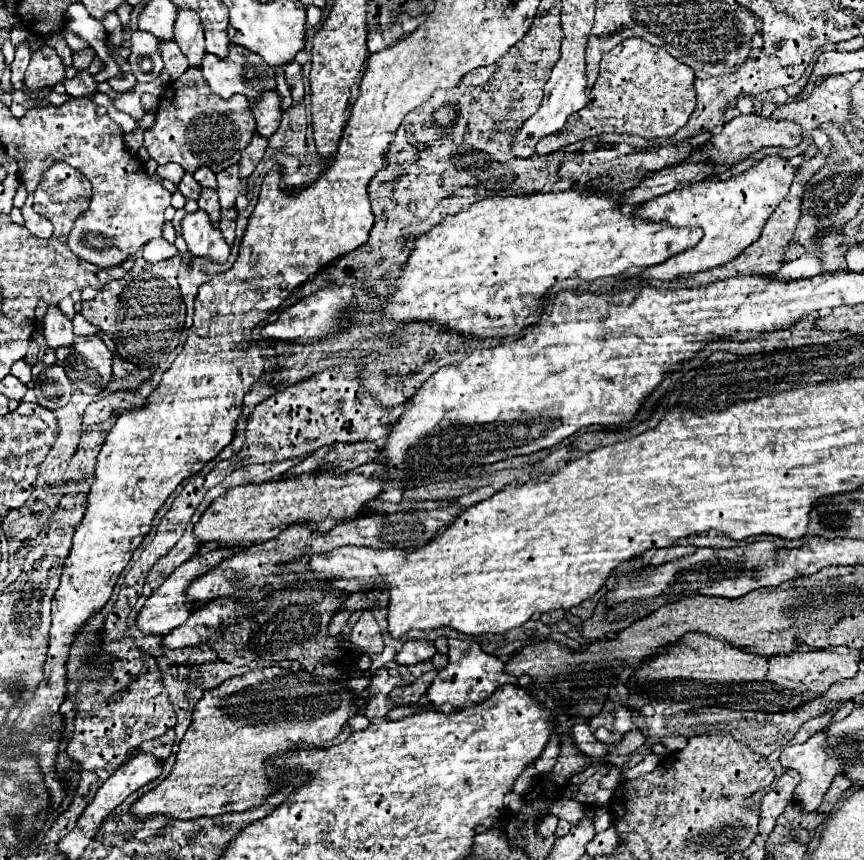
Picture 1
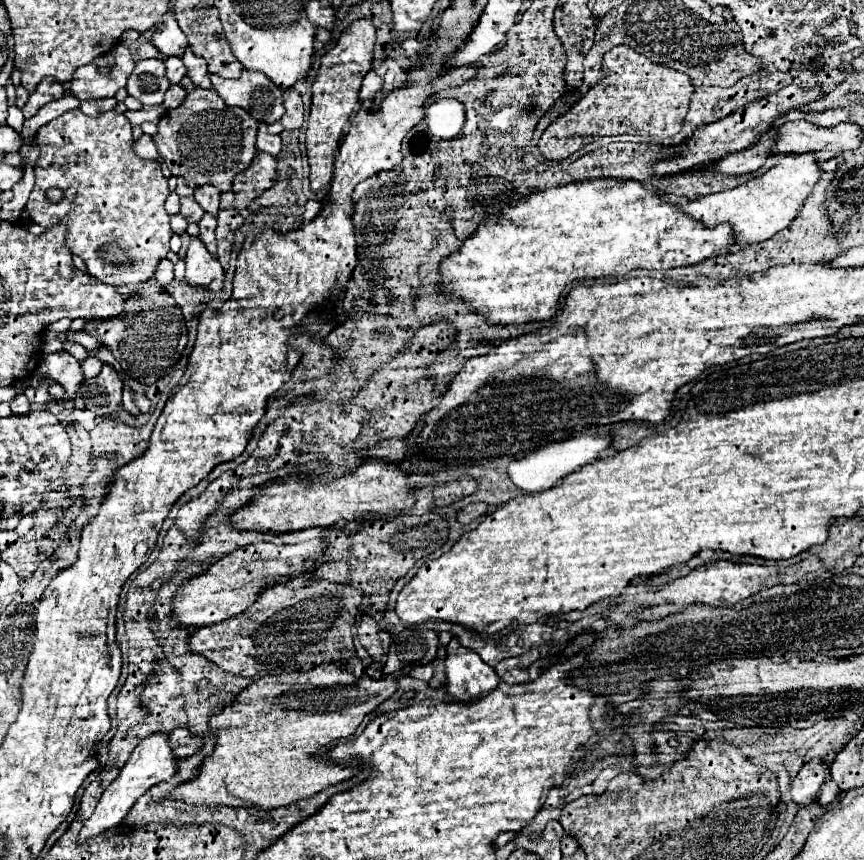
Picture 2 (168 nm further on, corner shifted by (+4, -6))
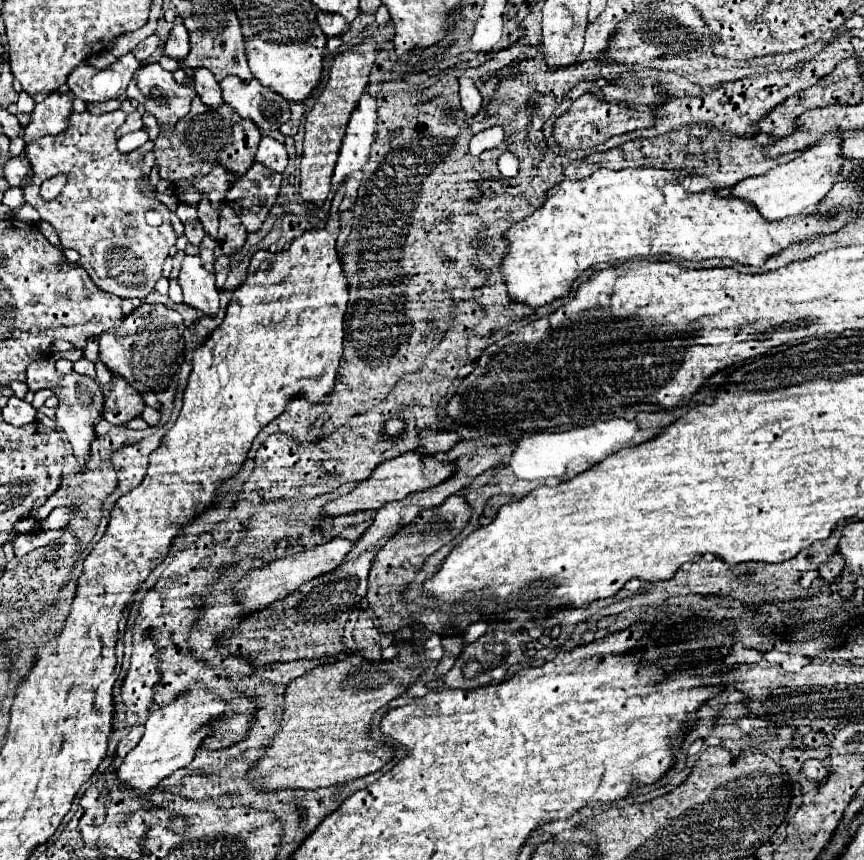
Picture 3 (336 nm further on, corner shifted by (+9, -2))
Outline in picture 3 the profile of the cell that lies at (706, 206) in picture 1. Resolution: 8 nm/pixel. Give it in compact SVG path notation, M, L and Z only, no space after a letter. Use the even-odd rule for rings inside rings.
M830 131L824 135L824 139L818 145L808 147L798 159L794 159L786 165L776 165L774 169L770 169L764 175L748 177L748 179L740 181L732 189L730 195L744 199L744 201L752 201L758 207L760 215L764 215L764 219L768 219L768 221L778 221L788 215L798 215L802 211L814 211L816 205L822 201L822 197L838 181L840 169L844 165L844 157L840 153L842 141L844 141L842 131L836 131L836 133Z

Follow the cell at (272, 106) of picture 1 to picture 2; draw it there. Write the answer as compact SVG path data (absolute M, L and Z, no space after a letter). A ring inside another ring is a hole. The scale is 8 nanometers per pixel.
M261 121L259 123L259 133L257 133L257 149L265 151L273 157L277 157L277 153L281 151L281 137L279 135L271 135L267 131L267 125Z

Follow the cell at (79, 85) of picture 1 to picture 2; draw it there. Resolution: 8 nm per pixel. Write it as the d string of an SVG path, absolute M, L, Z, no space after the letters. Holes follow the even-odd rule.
M105 97L105 99L83 99L83 101L79 101L79 103L81 103L79 109L81 109L85 115L89 115L89 117L101 115L101 113L105 113L105 111L111 111L111 109L117 105L117 101L115 101L113 97Z

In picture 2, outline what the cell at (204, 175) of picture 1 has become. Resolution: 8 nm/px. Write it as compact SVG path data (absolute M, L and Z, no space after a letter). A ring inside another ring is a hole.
M199 185L199 187L195 187L193 197L195 197L195 201L205 211L217 215L217 209L219 209L219 191L213 185Z

